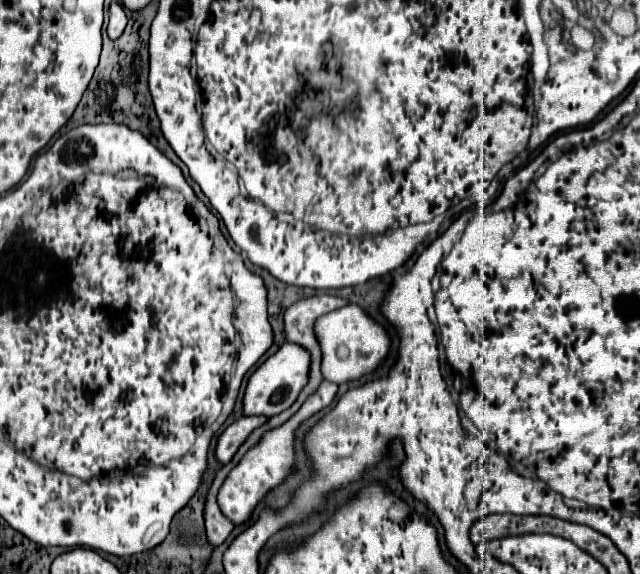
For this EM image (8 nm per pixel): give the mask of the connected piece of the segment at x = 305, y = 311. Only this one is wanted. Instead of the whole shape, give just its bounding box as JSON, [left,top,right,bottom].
[284,295,348,403]

